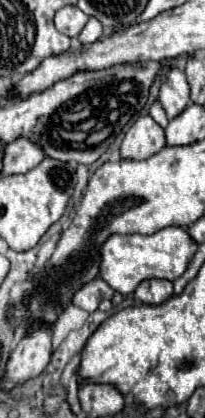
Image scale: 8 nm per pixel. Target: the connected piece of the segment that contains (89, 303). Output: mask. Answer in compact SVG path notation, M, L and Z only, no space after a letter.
M99 277L95 281L91 281L89 285L85 285L83 289L79 289L73 297L73 305L93 313L97 309L97 305L101 303L101 299L113 299L115 291Z

